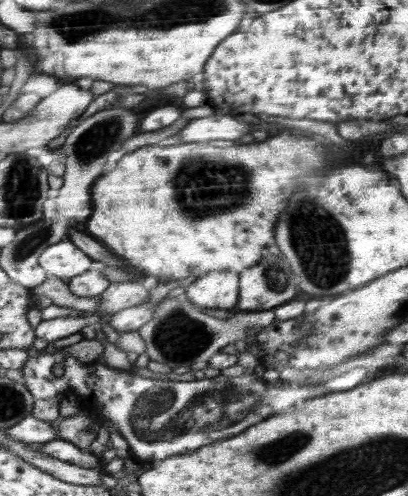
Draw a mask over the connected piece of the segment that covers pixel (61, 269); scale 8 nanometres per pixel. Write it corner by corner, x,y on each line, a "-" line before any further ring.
61,240
42,251
40,263
49,276
68,281
84,275
91,260
73,241

